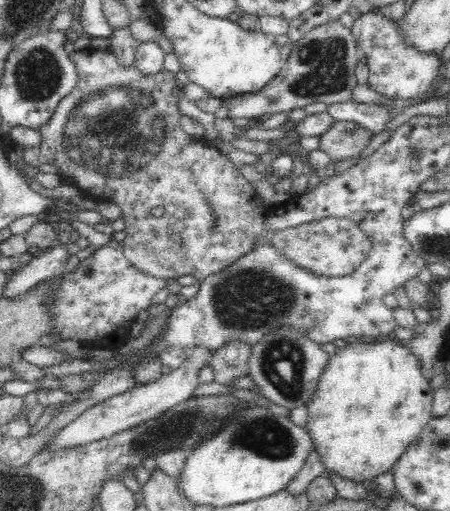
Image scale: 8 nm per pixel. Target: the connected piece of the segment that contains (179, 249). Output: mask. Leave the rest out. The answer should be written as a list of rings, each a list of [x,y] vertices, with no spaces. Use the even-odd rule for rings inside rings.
[[[90,48],[74,51],[69,55],[70,60],[75,64],[78,73],[78,83],[76,88],[66,95],[56,109],[52,111],[48,123],[44,123],[38,132],[40,132],[41,143],[36,148],[27,146],[24,149],[22,160],[32,168],[39,168],[43,164],[52,164],[58,168],[56,175],[62,183],[68,183],[80,191],[84,198],[94,199],[94,201],[112,201],[121,209],[121,217],[126,225],[126,237],[124,242],[124,257],[128,259],[136,270],[146,275],[152,275],[153,278],[168,278],[177,279],[182,275],[194,275],[196,282],[224,267],[228,267],[228,263],[234,263],[244,251],[252,249],[252,243],[271,243],[284,258],[291,259],[296,265],[307,269],[309,272],[326,277],[340,277],[351,274],[365,259],[368,252],[371,250],[370,238],[355,224],[350,218],[342,217],[324,217],[324,219],[314,220],[312,222],[297,225],[280,231],[270,230],[266,228],[264,217],[267,206],[256,206],[258,203],[258,195],[254,186],[246,179],[240,170],[236,169],[232,161],[228,160],[225,154],[221,153],[213,145],[209,145],[201,138],[188,135],[181,126],[181,112],[179,110],[179,100],[184,96],[182,92],[183,86],[177,82],[174,74],[167,73],[166,69],[158,74],[142,74],[138,70],[138,66],[134,63],[132,66],[124,66],[120,64],[116,55],[110,49],[100,50],[99,48]],[[154,207],[164,207],[164,215],[162,218],[153,218],[152,209]]]

